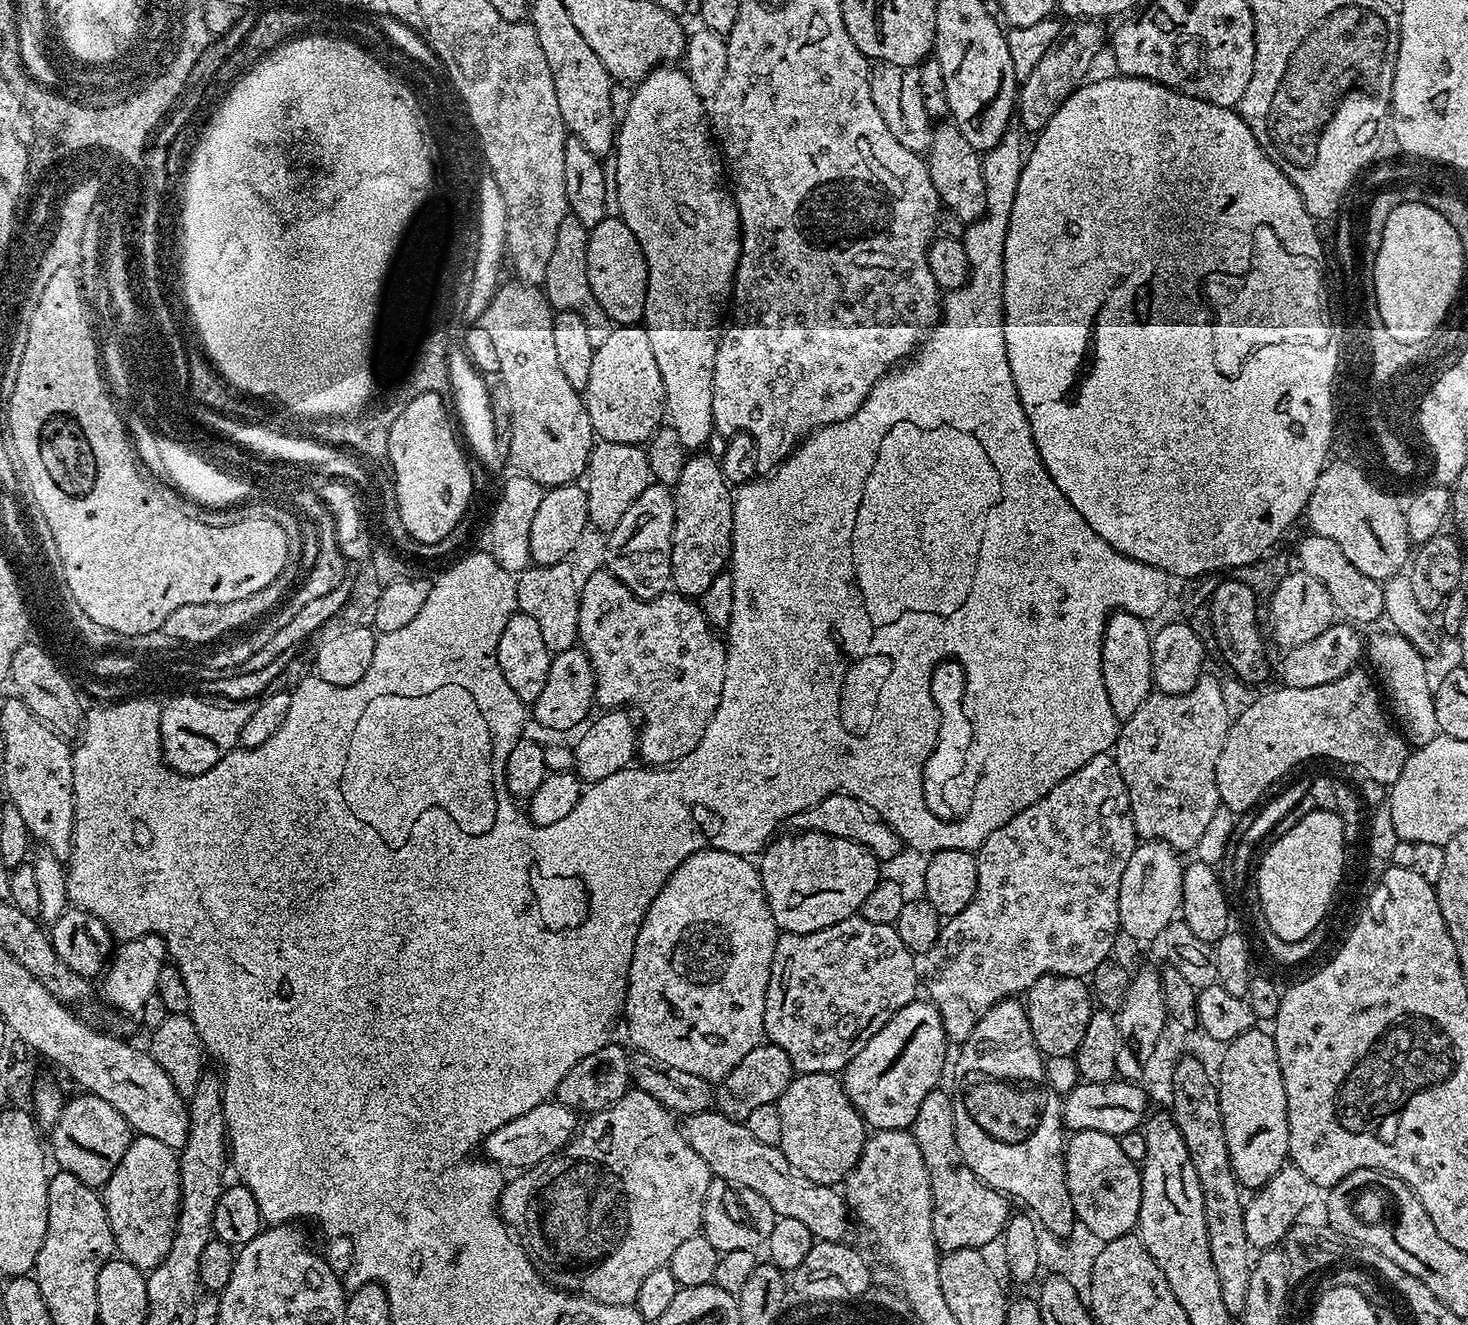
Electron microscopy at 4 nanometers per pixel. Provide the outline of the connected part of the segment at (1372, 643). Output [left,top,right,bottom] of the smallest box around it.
[1366,630,1441,749]

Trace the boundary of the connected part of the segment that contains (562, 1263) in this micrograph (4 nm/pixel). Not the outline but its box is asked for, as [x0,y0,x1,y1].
[498,1087,714,1306]

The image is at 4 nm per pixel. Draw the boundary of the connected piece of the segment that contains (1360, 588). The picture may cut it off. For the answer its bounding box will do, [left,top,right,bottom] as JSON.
[1296,534,1384,625]

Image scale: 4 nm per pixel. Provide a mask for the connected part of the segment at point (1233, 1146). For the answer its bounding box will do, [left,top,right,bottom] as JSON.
[1218,1026,1288,1190]

